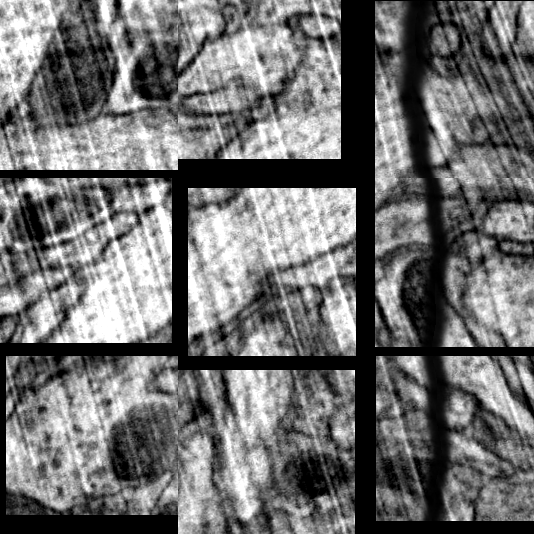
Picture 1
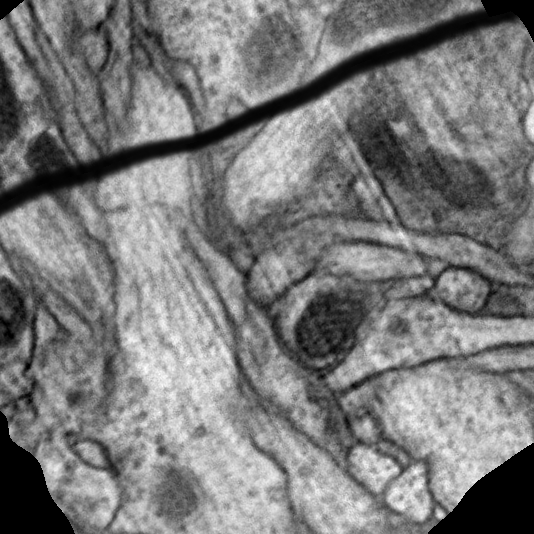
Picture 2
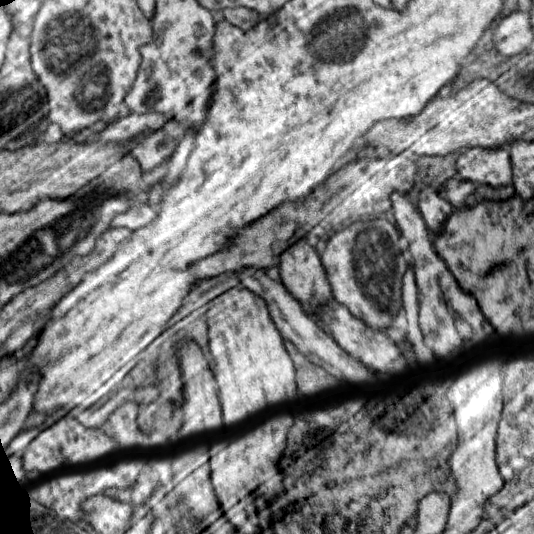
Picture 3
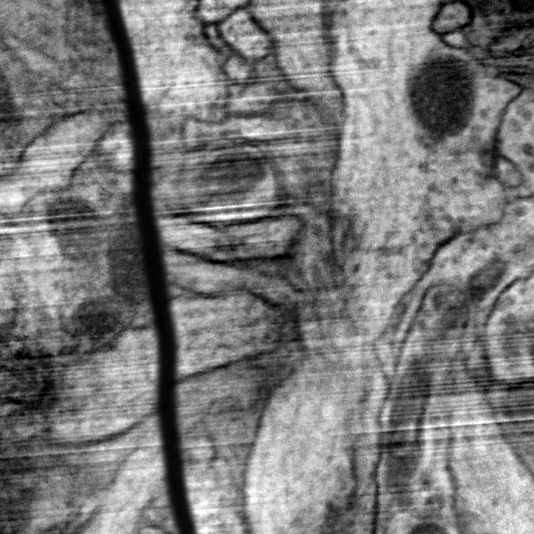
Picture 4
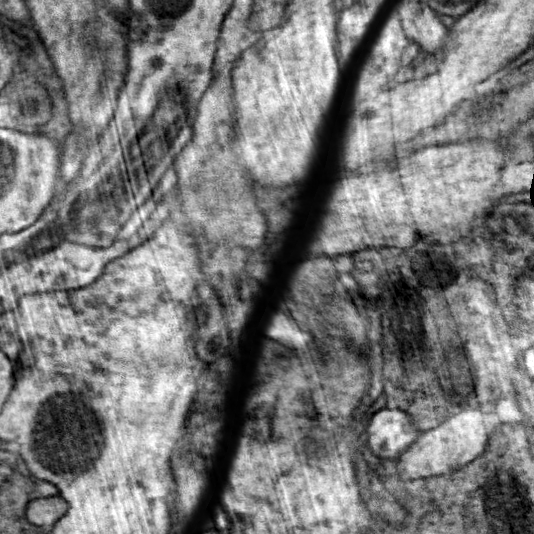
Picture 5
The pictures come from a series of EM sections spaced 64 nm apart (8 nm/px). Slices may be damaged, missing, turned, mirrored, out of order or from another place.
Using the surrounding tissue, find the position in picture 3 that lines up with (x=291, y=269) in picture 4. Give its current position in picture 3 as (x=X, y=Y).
(x=264, y=257)

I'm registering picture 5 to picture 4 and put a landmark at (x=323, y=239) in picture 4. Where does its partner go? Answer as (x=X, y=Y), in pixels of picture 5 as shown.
(x=227, y=323)

